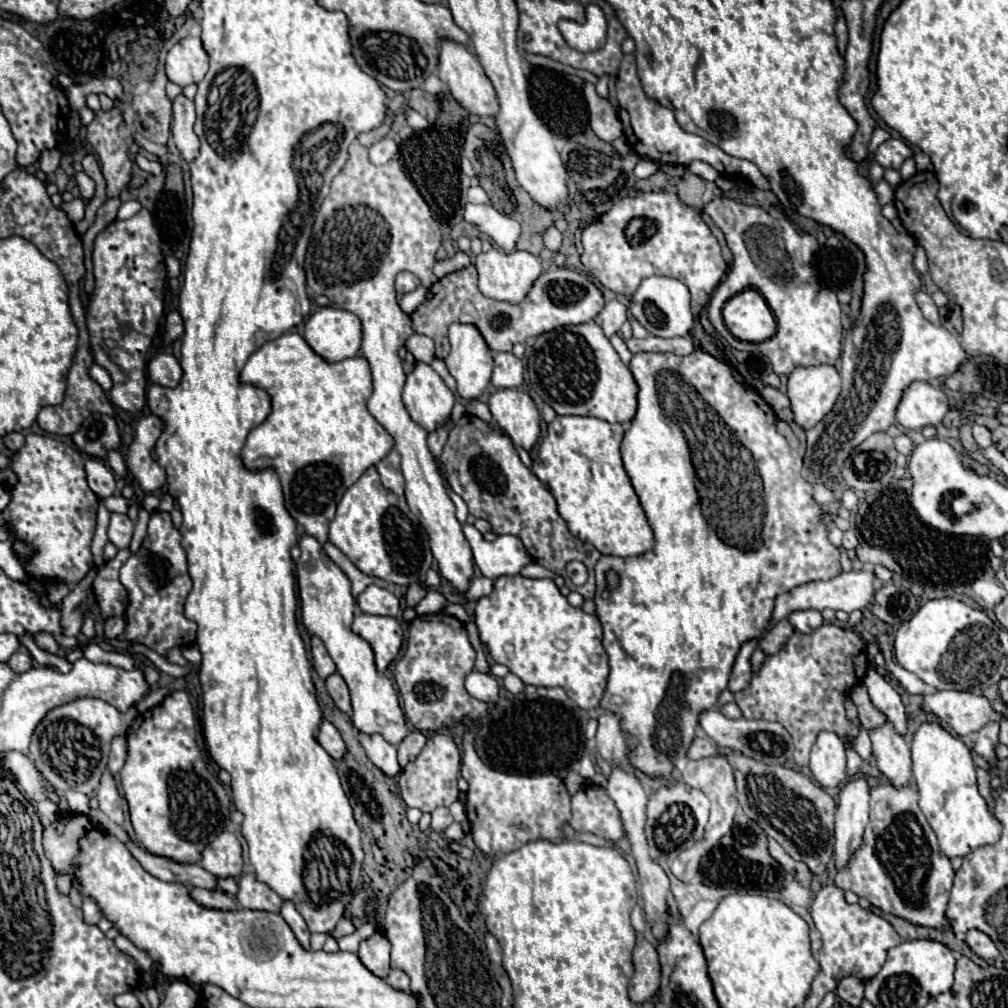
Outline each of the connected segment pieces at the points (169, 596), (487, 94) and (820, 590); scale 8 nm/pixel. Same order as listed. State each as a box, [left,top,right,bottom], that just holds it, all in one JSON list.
[[120,512,196,656],[438,40,498,116],[766,570,874,628]]

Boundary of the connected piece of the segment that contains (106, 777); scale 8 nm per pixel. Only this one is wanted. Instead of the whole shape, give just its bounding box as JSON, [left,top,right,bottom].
[96,770,128,826]

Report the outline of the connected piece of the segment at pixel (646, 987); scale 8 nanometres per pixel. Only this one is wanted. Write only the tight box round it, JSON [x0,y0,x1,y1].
[630,940,660,1004]

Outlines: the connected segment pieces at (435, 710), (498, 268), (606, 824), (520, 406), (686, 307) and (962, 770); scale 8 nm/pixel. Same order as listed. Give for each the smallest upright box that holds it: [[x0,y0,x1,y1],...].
[[396,614,486,732],[474,248,542,304],[572,784,626,842],[490,390,540,450],[630,276,694,338],[912,722,1000,858]]

